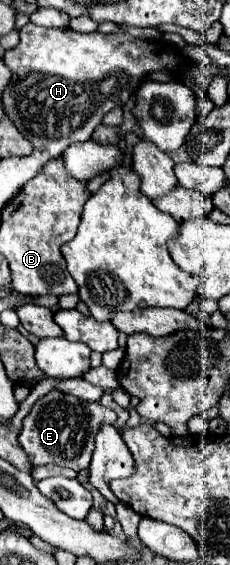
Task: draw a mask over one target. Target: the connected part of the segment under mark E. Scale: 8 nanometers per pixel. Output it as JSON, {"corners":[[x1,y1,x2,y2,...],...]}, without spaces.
{"corners":[[52,390,44,398,36,400,32,410,24,418,18,442,22,444,22,448,26,450,34,466,58,464,58,466,66,466,80,472,90,466,96,432,100,430,104,422,114,424,114,420,116,420,116,414,100,406,98,402,80,400,76,396]]}

